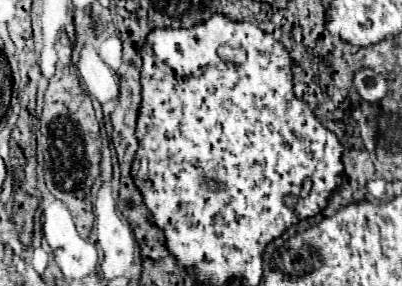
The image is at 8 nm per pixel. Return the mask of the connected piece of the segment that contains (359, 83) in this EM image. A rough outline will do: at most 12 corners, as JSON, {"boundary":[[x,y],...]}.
{"boundary":[[372,69],[356,71],[354,85],[368,103],[386,95],[386,79]]}

